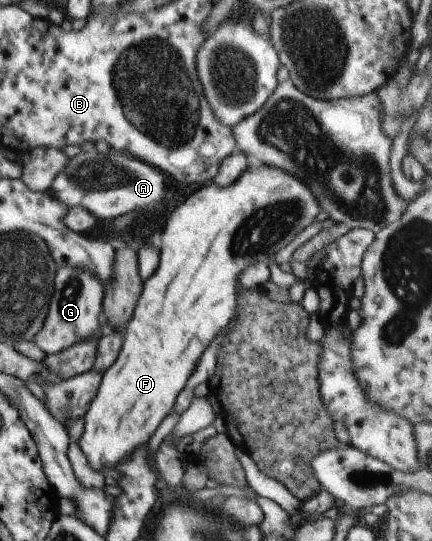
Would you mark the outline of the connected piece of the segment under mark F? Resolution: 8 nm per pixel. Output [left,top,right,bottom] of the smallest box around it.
[78,164,320,471]

